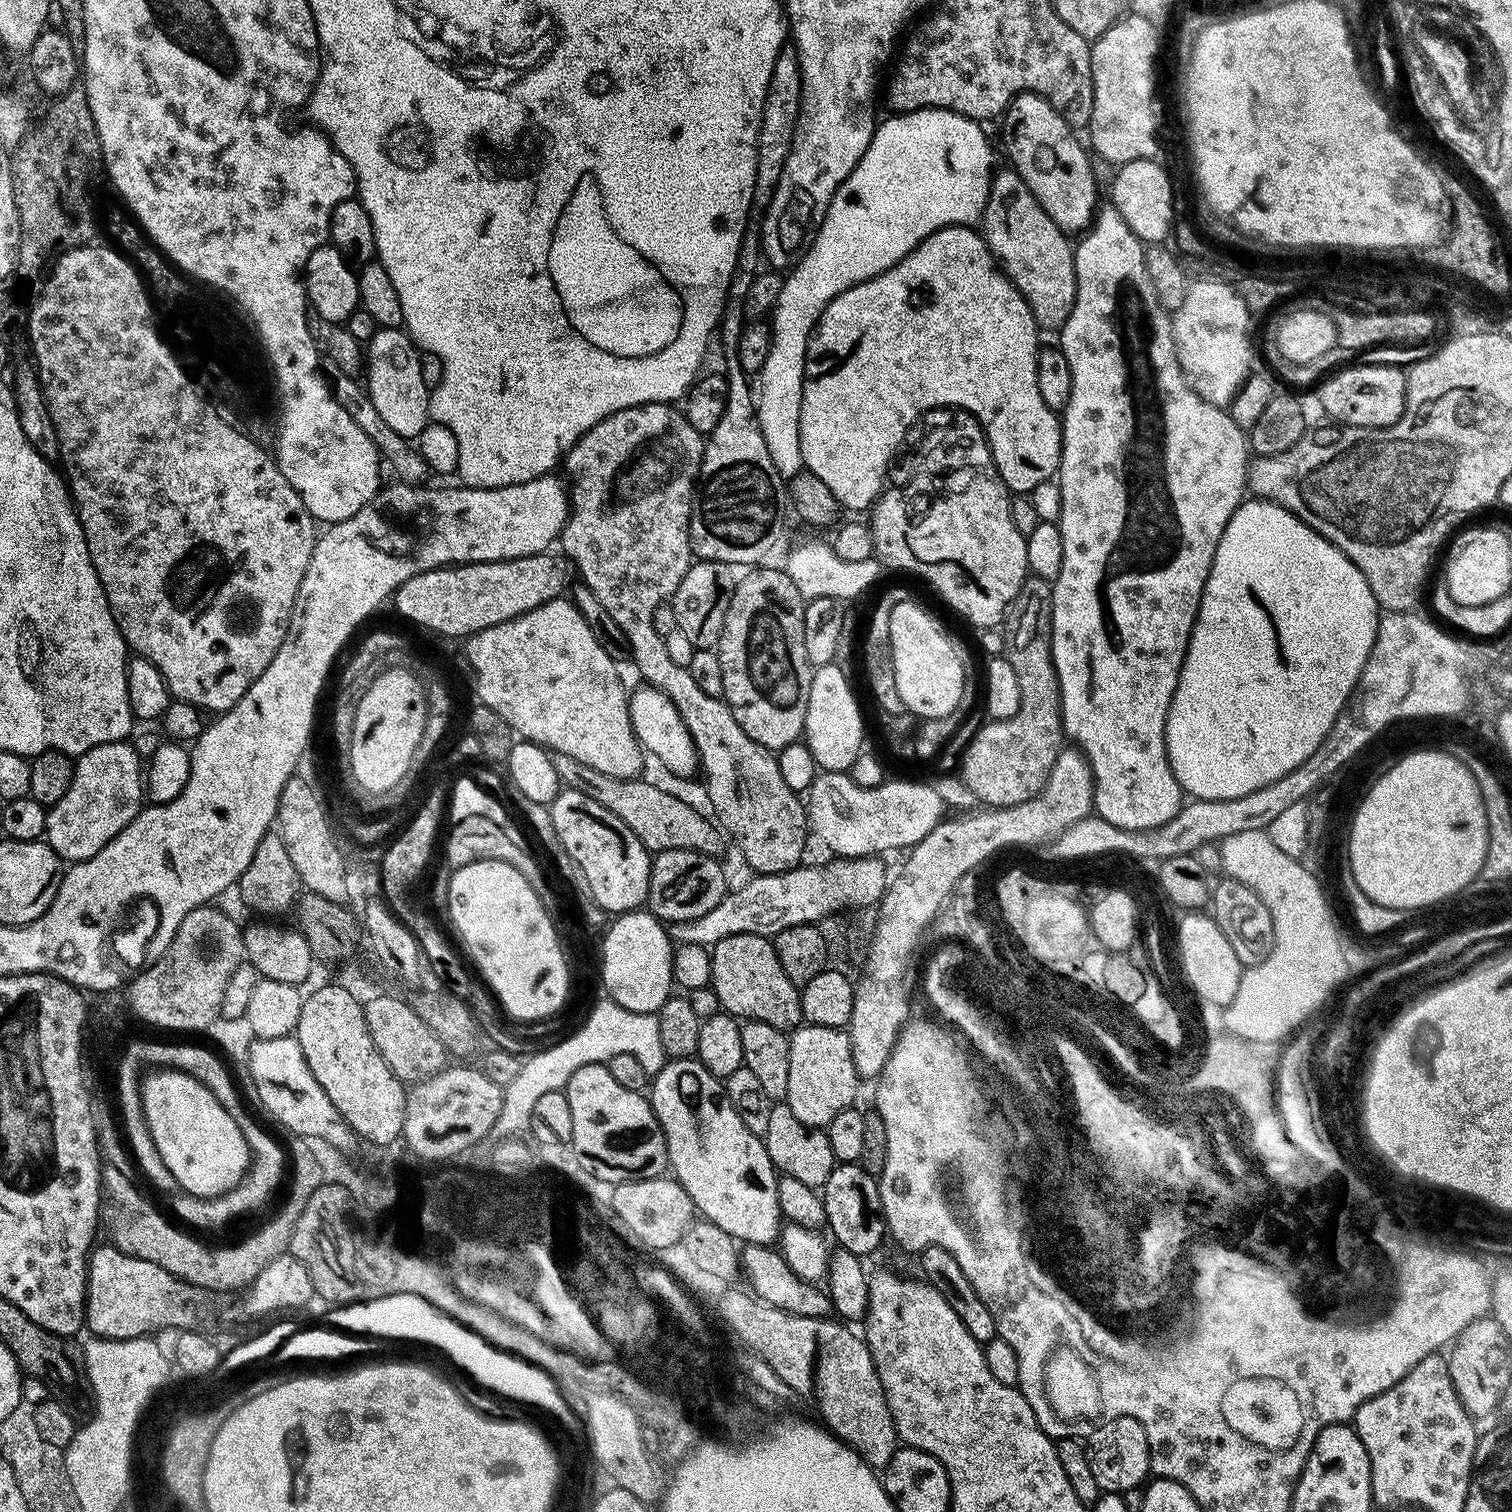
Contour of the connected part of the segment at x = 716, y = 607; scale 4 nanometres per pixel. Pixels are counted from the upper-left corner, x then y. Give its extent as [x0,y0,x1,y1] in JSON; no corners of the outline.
[670,559,737,649]

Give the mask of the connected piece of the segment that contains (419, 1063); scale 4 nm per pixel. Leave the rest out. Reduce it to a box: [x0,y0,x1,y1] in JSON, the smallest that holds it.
[364,994,446,1082]

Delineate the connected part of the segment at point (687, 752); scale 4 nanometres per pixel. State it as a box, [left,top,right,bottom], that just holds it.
[627,686,698,776]

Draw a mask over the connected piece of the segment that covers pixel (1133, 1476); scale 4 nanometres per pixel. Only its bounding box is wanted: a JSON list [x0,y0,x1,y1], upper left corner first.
[1088,1416,1152,1493]

